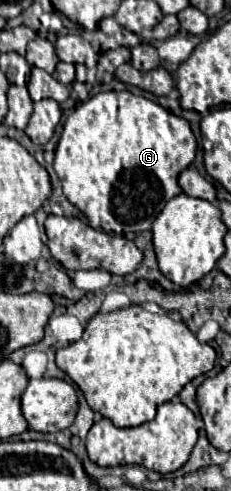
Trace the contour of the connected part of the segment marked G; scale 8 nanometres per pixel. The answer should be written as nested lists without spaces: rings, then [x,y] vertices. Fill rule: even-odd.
[[[108,91],[80,103],[74,113],[68,115],[56,147],[54,171],[62,181],[64,195],[86,215],[90,227],[128,235],[150,229],[158,211],[162,211],[174,195],[182,193],[178,175],[194,161],[194,155],[196,139],[186,119],[130,91]]]

